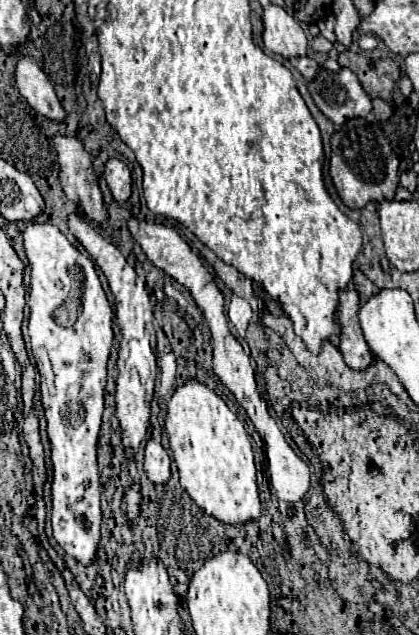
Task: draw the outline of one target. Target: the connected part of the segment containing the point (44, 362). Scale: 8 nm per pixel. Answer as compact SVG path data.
M30 223L24 231L24 249L30 263L30 349L40 373L40 401L48 421L52 459L52 529L58 545L84 565L96 559L100 539L100 475L96 467L96 441L104 407L106 361L112 347L112 307L102 289L94 261L80 253L52 223Z

